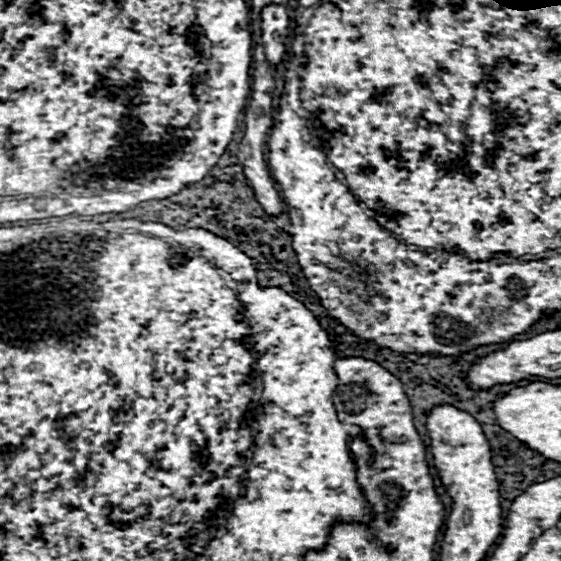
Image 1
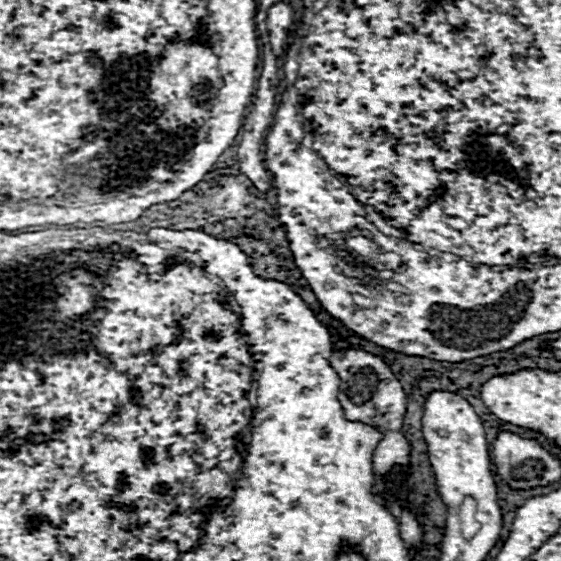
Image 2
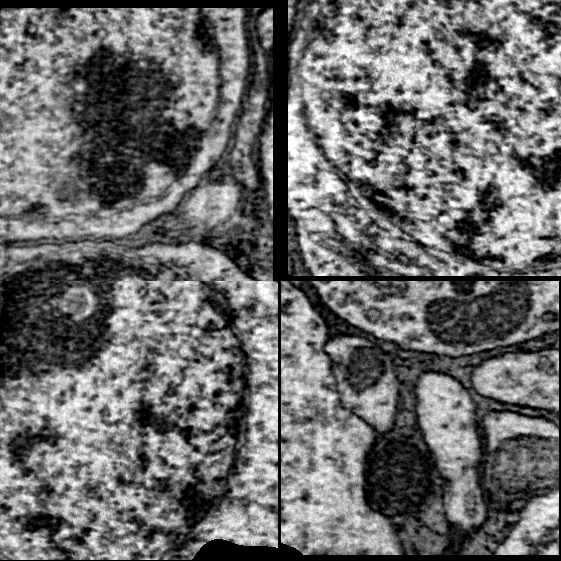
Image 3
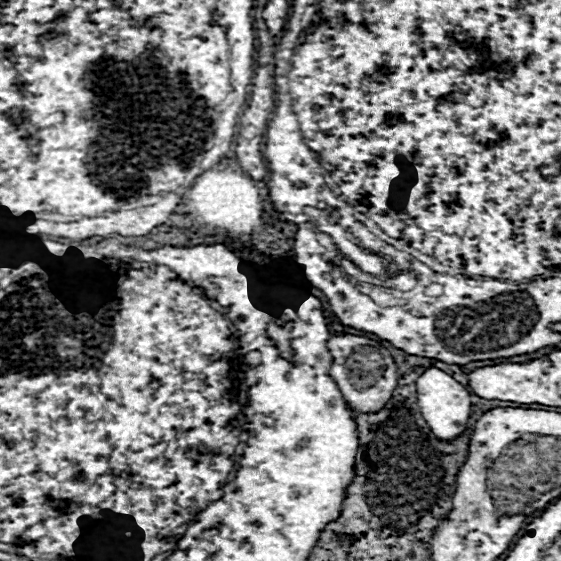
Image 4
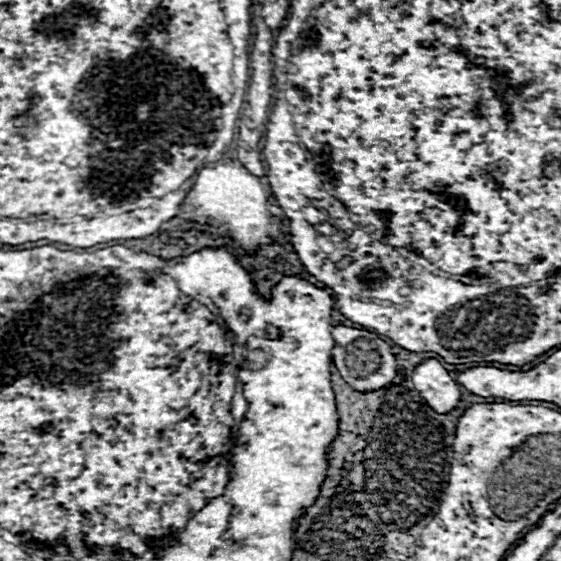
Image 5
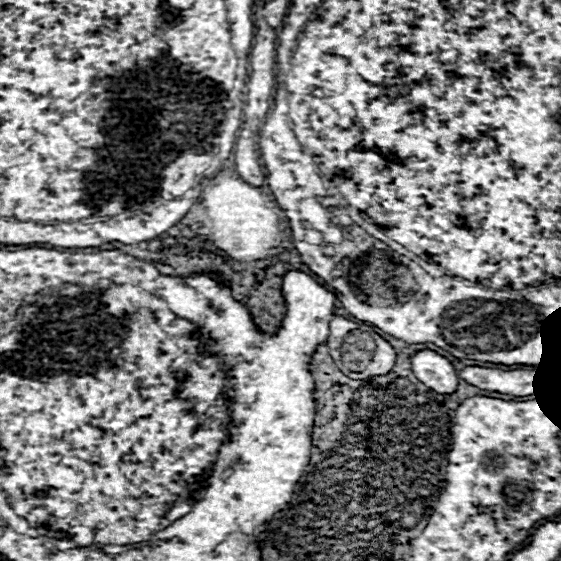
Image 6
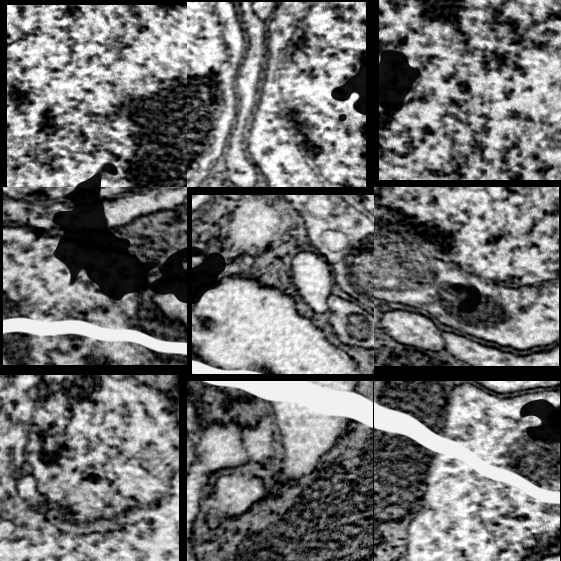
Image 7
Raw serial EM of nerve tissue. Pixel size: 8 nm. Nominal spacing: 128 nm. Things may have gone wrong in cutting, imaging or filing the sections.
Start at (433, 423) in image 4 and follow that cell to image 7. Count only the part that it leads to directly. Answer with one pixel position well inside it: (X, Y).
(415, 330)

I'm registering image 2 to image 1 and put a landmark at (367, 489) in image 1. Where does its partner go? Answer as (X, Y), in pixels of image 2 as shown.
(366, 488)

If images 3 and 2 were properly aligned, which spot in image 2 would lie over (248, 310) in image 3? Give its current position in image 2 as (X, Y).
(251, 311)

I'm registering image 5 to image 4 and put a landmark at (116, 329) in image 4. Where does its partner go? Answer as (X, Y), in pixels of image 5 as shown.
(118, 335)

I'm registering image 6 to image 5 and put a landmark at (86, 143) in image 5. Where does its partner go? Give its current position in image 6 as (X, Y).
(89, 147)

